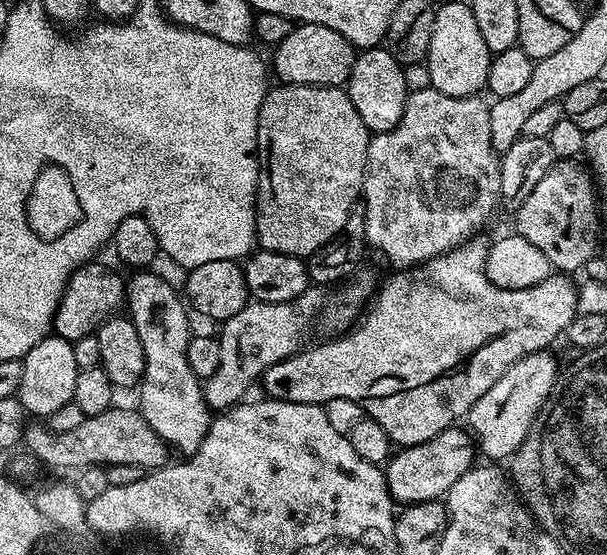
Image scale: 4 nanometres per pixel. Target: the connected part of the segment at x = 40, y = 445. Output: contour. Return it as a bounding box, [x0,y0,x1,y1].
[22,408,169,472]

